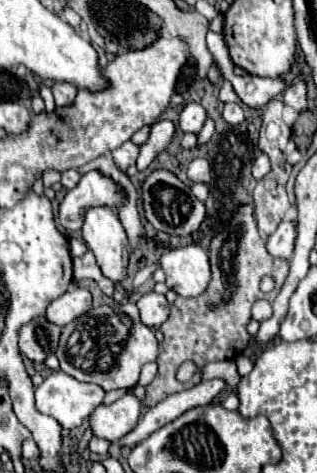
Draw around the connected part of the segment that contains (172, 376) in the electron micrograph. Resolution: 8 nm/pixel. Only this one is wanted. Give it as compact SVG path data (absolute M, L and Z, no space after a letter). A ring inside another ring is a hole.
M240 206L240 210L234 214L230 226L222 234L214 236L214 240L210 244L210 266L212 266L212 278L208 282L208 288L198 298L178 296L170 308L168 320L160 326L164 340L160 344L160 354L156 360L158 374L152 380L152 384L146 388L146 398L142 400L146 406L154 406L156 402L164 400L166 396L198 384L200 370L208 362L232 360L236 354L240 354L246 348L246 344L250 342L246 324L250 322L252 304L260 298L274 300L278 290L282 288L288 268L290 268L288 260L274 258L272 254L268 254L264 240L258 234L252 206ZM266 274L276 278L276 288L270 294L264 294L258 288L260 278ZM186 360L192 360L196 364L198 372L188 382L178 382L176 370Z

